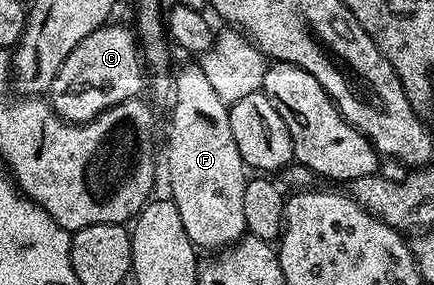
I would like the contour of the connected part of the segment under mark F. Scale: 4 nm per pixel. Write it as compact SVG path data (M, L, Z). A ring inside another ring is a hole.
M200 64L185 65L178 73L175 73L173 91L171 94L171 106L173 105L173 118L170 119L169 125L169 193L168 196L175 203L179 215L183 218L183 228L186 229L191 243L198 250L213 249L209 251L220 251L228 246L233 245L246 236L247 230L245 220L243 219L243 191L247 180L247 166L245 160L239 155L239 147L235 147L235 135L231 135L231 119L229 118L229 105L215 95L215 87L211 87L211 82L207 80L207 75L203 75Z

